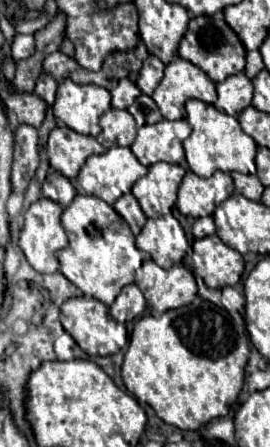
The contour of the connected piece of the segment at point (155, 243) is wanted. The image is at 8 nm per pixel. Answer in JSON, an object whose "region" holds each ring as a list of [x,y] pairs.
{"region":[[[174,215],[148,219],[136,237],[136,247],[146,251],[152,261],[164,269],[182,263],[190,244],[182,225]]]}

